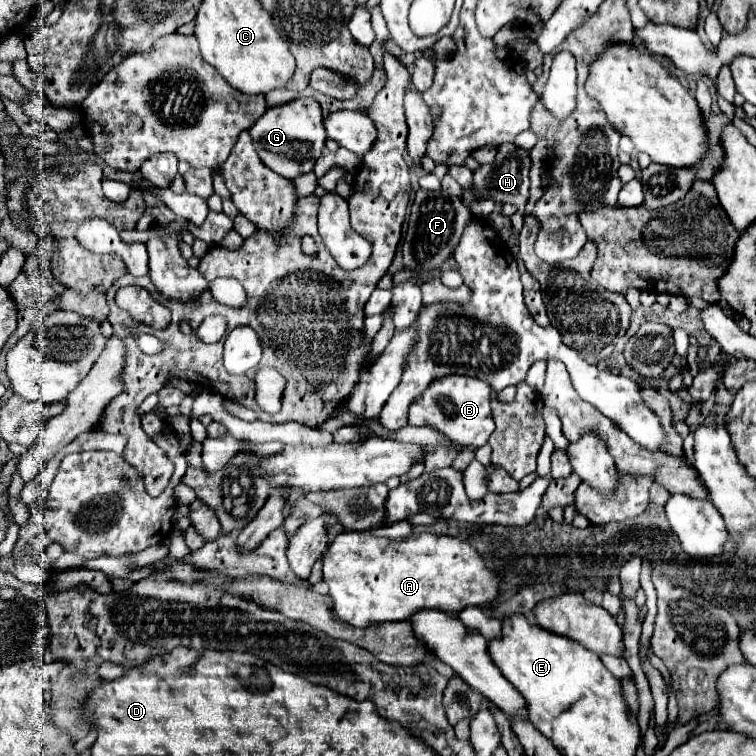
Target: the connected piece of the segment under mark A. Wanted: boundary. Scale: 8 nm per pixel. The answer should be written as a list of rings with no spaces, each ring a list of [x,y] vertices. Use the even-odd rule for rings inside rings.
[[[344,531],[334,537],[334,543],[322,553],[322,579],[330,589],[330,597],[334,601],[334,615],[354,627],[366,627],[370,623],[382,621],[406,621],[414,611],[422,607],[442,609],[446,613],[458,615],[464,607],[476,605],[484,607],[498,593],[498,577],[490,573],[480,555],[458,537],[432,535],[432,533],[412,533],[406,539],[388,539],[376,537],[370,531]]]

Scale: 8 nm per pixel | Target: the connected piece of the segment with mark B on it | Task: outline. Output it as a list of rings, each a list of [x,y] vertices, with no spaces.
[[[450,375],[430,381],[426,393],[416,397],[410,405],[410,425],[430,425],[432,429],[444,433],[450,441],[460,445],[482,447],[488,443],[488,437],[494,431],[492,411],[490,411],[490,385],[478,377]]]

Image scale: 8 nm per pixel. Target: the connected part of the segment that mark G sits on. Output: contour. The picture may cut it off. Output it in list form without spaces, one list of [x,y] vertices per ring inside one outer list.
[[[300,95],[290,103],[270,107],[254,123],[254,127],[250,127],[250,135],[266,167],[270,167],[286,179],[306,175],[314,169],[314,163],[322,155],[326,141],[326,131],[322,127],[322,109],[312,95]]]

